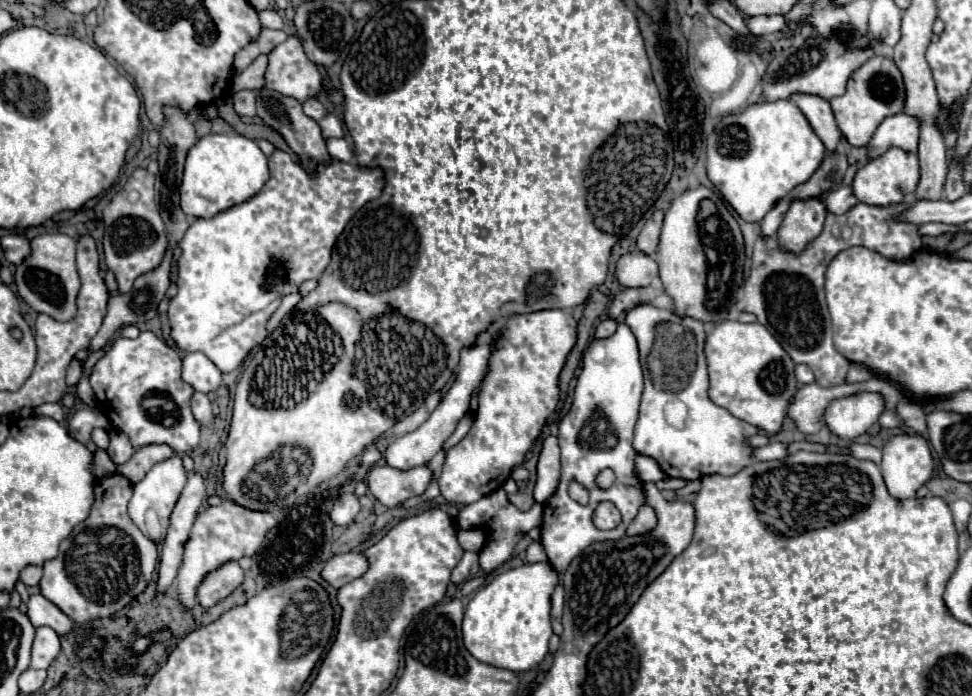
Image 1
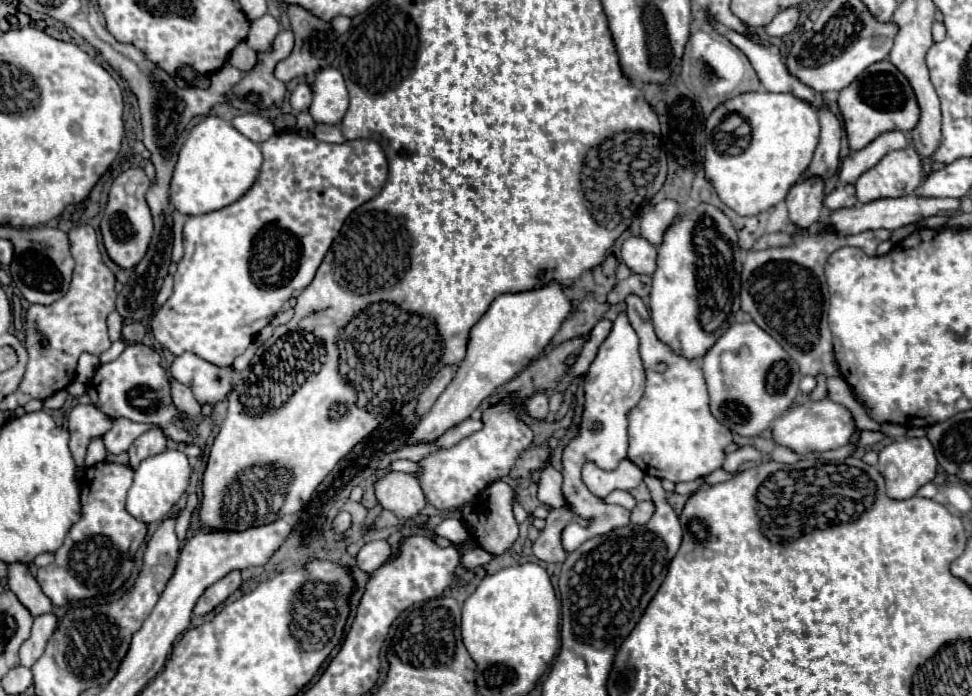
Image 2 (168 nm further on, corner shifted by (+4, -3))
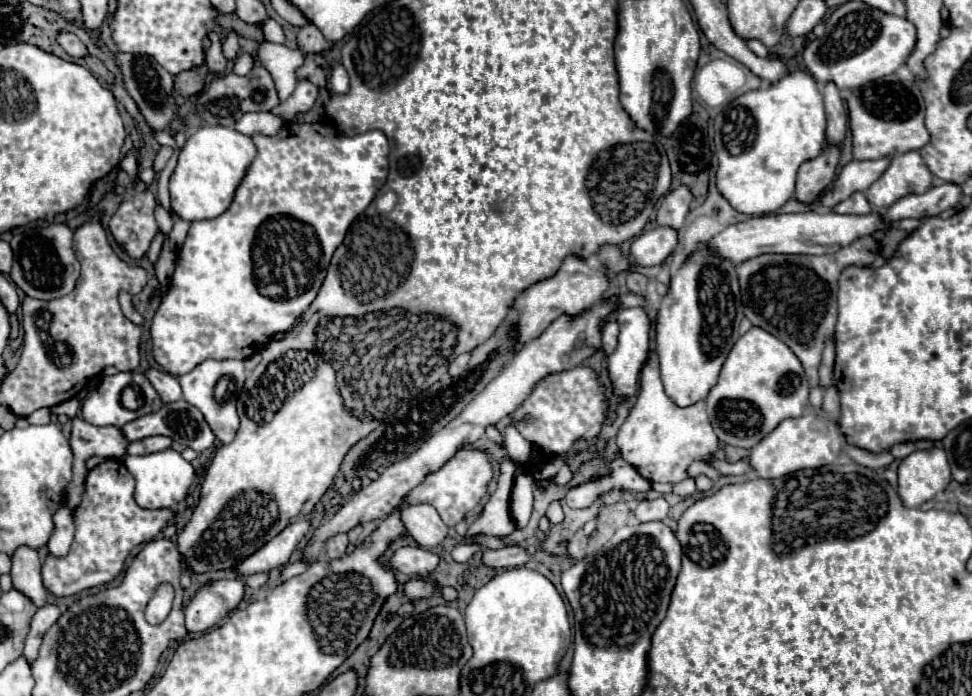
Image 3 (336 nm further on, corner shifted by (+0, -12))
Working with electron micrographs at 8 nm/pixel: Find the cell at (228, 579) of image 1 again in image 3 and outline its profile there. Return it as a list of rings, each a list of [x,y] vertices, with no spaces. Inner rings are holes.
[[[220,579],[202,585],[198,593],[194,593],[186,603],[186,629],[192,633],[202,633],[210,629],[214,623],[218,623],[230,611],[234,611],[242,597],[242,579]]]

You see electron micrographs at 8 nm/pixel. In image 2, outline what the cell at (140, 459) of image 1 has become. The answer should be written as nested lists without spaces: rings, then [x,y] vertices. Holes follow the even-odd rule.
[[[152,428],[148,432],[144,432],[142,436],[138,436],[132,446],[128,448],[128,456],[130,456],[130,466],[138,468],[138,464],[146,458],[146,456],[154,456],[158,452],[166,450],[166,436],[160,428]]]

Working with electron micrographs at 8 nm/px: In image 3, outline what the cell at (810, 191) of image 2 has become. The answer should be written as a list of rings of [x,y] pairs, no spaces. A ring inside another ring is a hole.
[[[826,147],[816,159],[806,161],[798,169],[796,179],[796,199],[810,205],[816,197],[832,183],[836,175],[836,165],[840,159],[840,147]]]

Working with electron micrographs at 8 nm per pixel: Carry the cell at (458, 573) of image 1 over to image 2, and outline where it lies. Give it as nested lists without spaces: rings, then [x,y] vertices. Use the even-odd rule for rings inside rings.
[[[472,548],[472,550],[466,550],[464,554],[462,554],[462,564],[466,566],[466,568],[476,568],[476,566],[482,566],[482,564],[486,564],[486,562],[490,562],[494,556],[490,554],[490,552],[486,552],[484,548]]]

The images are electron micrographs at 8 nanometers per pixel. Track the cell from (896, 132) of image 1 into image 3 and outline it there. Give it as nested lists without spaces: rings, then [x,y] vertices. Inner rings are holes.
[[[880,157],[874,161],[850,161],[842,167],[840,175],[832,183],[826,197],[822,197],[822,205],[833,208],[836,203],[848,199],[856,191],[866,191],[890,165],[892,157]]]

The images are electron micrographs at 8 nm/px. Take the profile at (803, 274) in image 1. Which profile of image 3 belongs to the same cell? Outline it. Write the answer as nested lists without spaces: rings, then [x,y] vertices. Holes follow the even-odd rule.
[[[862,237],[832,255],[762,255],[740,263],[738,277],[742,289],[744,315],[752,325],[766,329],[802,361],[810,387],[818,387],[820,355],[826,341],[834,339],[838,277],[846,265],[872,265],[880,251],[878,239]]]

